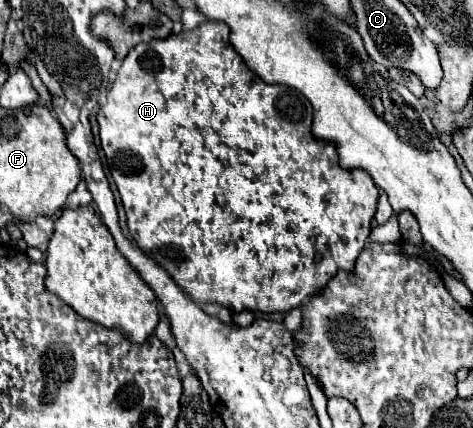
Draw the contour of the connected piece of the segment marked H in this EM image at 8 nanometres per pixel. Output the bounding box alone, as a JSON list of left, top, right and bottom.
[96,20,376,312]

